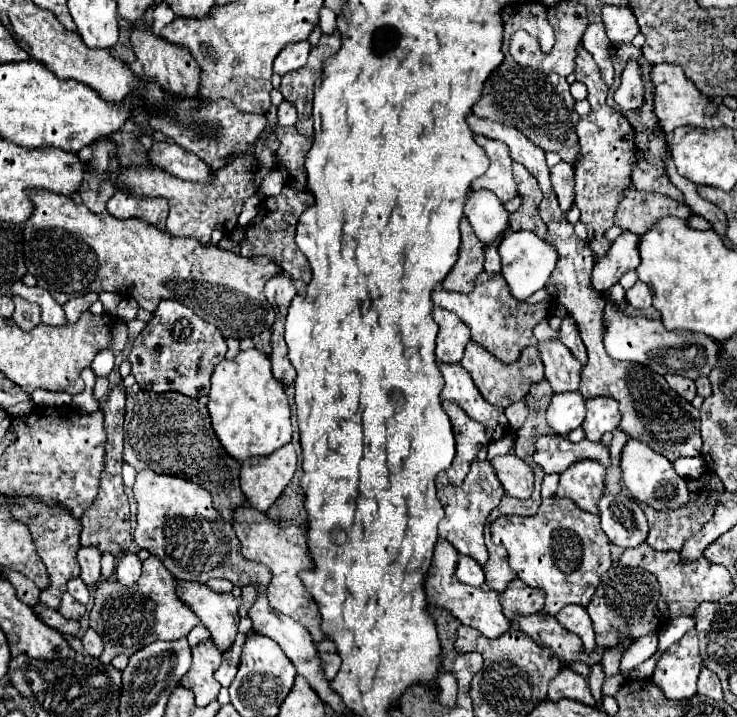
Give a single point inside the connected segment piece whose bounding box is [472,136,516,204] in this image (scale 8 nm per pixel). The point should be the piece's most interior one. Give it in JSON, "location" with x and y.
{"location":[498,179]}

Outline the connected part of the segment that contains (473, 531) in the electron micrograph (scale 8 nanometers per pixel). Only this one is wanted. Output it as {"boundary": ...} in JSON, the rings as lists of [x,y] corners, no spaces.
{"boundary":[[[474,460],[470,466],[470,472],[462,486],[446,486],[438,488],[438,500],[444,506],[444,520],[438,524],[440,538],[448,540],[460,554],[474,558],[480,566],[488,562],[488,550],[484,544],[484,526],[488,520],[488,514],[500,504],[500,498],[504,496],[504,488],[498,482],[498,476],[494,474],[494,466],[488,460]]]}

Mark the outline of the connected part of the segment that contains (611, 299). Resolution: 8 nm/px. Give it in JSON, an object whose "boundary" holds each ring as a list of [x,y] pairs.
{"boundary":[[[614,284],[608,290],[608,306],[606,306],[606,332],[604,332],[604,346],[606,352],[614,360],[628,360],[646,364],[658,374],[682,374],[690,380],[696,380],[700,376],[708,376],[710,370],[716,366],[720,356],[720,344],[714,342],[710,336],[700,332],[668,332],[662,324],[662,320],[648,320],[644,316],[626,316],[618,308],[618,298],[624,298],[624,290],[620,284]]]}

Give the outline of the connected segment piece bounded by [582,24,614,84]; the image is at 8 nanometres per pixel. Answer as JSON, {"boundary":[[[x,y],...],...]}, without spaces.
{"boundary":[[[588,24],[584,36],[582,36],[582,46],[594,56],[600,72],[602,72],[602,80],[606,84],[614,82],[614,68],[610,62],[610,54],[608,54],[608,34],[606,34],[606,26],[604,24]]]}

